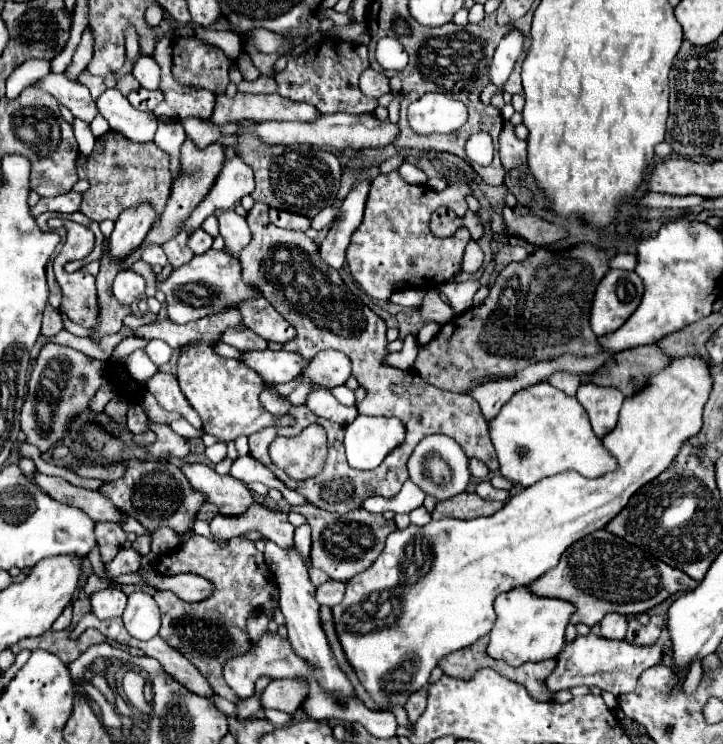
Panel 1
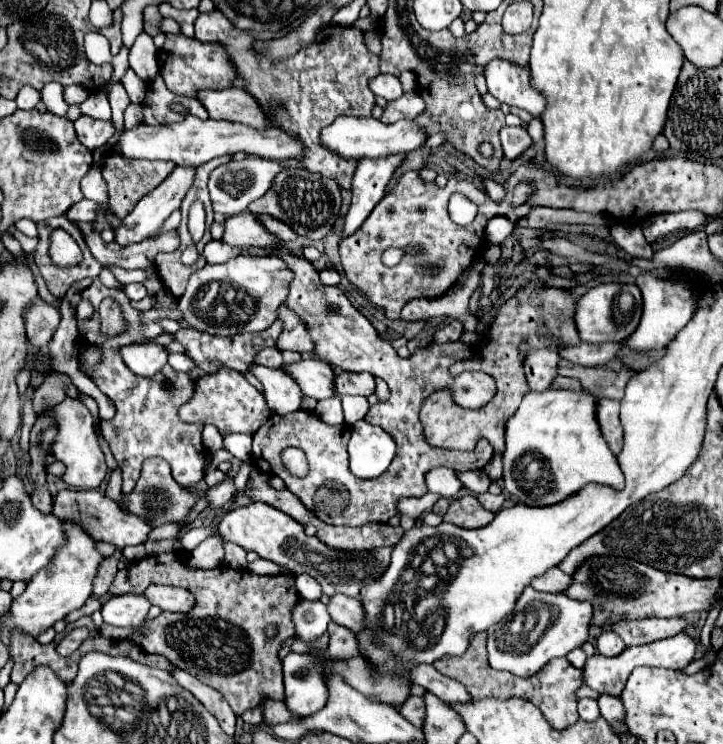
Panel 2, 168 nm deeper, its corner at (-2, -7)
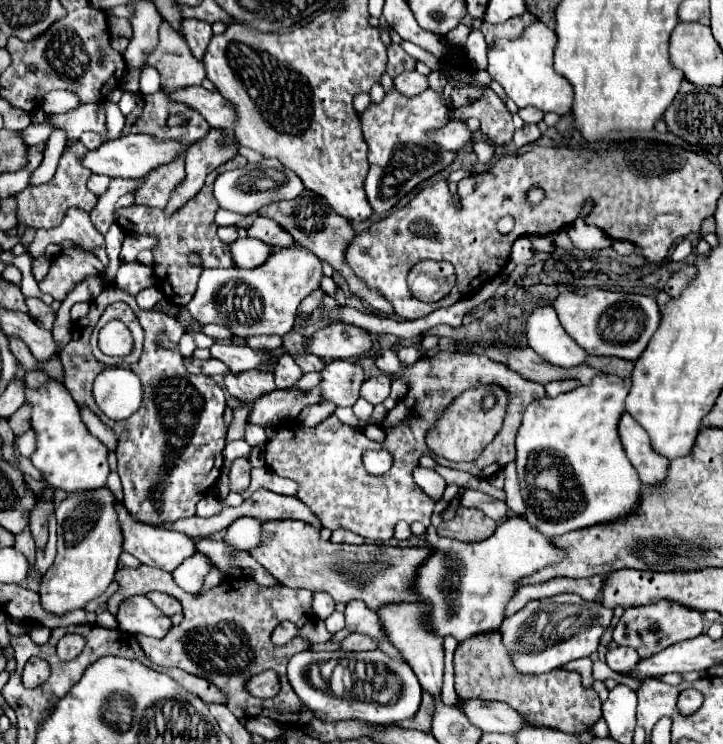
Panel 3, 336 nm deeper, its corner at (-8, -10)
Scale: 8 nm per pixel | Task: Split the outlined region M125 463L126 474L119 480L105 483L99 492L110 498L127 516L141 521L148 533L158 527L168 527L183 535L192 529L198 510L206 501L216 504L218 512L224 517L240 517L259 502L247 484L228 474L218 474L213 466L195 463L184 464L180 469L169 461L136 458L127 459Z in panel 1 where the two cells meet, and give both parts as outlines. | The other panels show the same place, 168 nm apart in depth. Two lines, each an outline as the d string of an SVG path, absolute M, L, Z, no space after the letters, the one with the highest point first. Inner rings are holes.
M131 458L125 463L126 474L119 480L105 483L99 492L110 498L127 516L141 521L148 533L158 527L168 527L181 535L191 530L207 497L190 485L182 470L169 461Z
M184 464L181 470L190 485L202 492L207 501L216 504L218 512L224 517L240 517L259 502L247 484L228 474L218 474L213 466Z

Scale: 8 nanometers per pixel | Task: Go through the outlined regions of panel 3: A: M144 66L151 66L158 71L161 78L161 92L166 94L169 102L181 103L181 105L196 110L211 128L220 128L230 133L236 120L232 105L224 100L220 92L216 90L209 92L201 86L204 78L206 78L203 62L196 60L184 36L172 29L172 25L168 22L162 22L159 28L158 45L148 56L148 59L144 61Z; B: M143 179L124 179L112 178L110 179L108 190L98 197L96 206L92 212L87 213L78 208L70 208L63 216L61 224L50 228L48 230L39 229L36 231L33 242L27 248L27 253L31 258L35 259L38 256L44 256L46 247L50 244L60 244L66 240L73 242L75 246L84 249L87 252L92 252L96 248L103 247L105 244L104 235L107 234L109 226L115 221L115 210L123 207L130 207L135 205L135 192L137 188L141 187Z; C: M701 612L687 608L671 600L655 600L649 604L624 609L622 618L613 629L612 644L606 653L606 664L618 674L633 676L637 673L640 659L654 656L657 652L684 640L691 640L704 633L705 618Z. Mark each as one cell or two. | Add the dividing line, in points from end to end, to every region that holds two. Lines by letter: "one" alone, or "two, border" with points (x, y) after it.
A: two, border (200, 85), (187, 85), (178, 88), (161, 87)
B: two, border (89, 213), (91, 224), (103, 235)
C: two, border (612, 644), (631, 647), (641, 658)

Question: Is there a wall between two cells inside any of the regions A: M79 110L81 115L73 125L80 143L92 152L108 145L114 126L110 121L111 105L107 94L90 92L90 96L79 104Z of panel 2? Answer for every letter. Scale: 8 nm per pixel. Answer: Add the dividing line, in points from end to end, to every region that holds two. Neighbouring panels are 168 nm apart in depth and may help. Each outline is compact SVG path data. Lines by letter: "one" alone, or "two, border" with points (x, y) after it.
A: two, border (81, 114), (95, 118), (109, 120)

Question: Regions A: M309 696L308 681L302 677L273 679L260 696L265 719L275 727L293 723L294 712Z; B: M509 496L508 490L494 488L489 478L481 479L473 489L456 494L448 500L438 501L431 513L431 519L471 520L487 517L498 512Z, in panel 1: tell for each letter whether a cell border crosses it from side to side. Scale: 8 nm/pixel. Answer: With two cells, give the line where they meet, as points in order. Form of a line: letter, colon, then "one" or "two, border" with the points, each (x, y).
A: two, border (264, 709), (279, 709), (291, 714)
B: two, border (472, 489), (484, 499), (501, 500), (504, 502)

